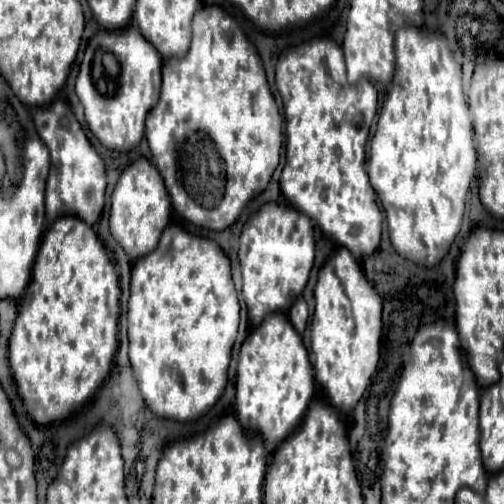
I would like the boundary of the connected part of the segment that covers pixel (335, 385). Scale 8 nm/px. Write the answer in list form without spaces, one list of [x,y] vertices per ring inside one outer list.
[[[339,247],[333,255],[325,261],[319,271],[319,279],[315,285],[315,315],[311,319],[311,351],[313,351],[313,367],[315,377],[325,389],[327,399],[335,405],[341,413],[349,413],[361,395],[365,393],[369,379],[377,371],[379,363],[379,345],[381,345],[381,329],[383,329],[383,299],[379,297],[375,285],[367,279],[361,261],[357,261],[351,251]]]

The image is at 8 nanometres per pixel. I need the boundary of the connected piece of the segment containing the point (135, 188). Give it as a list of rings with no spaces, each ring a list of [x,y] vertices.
[[[145,157],[135,159],[119,175],[119,181],[111,195],[109,225],[111,225],[113,237],[125,249],[125,253],[135,261],[135,259],[147,255],[147,251],[153,251],[157,247],[159,235],[161,235],[163,227],[169,223],[169,213],[171,213],[171,199],[167,195],[165,183],[163,183],[157,167]]]

